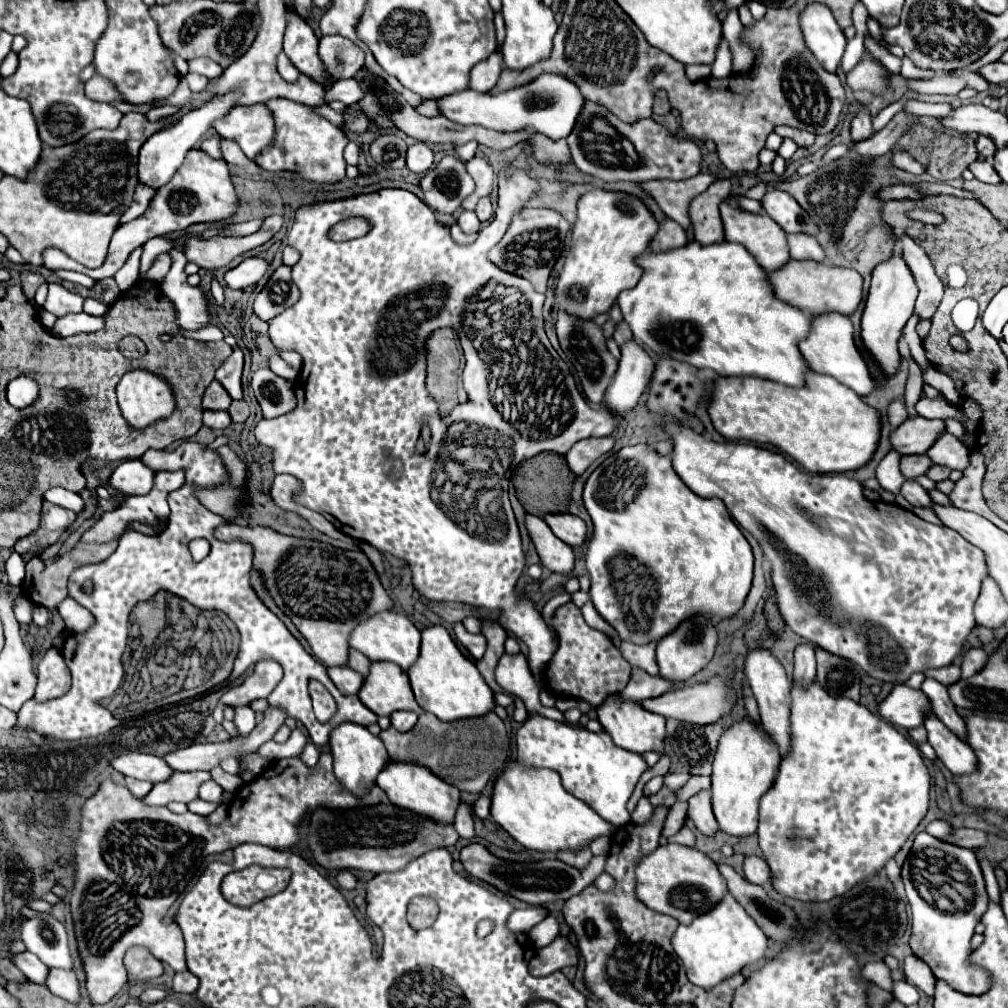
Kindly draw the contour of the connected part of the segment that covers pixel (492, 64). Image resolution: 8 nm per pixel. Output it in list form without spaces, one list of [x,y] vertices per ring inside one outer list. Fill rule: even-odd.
[[[494,52],[488,60],[472,68],[469,87],[477,92],[489,92],[498,82],[500,70],[502,70],[502,54]]]

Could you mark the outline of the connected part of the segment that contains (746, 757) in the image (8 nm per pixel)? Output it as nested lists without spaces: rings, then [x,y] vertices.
[[[742,720],[734,724],[732,728],[724,730],[716,756],[714,756],[714,770],[712,770],[712,810],[716,816],[716,822],[722,832],[730,836],[750,836],[758,828],[758,802],[760,798],[770,790],[770,786],[776,780],[780,766],[780,752],[772,740],[766,738],[766,732],[758,726],[754,726],[750,720]]]

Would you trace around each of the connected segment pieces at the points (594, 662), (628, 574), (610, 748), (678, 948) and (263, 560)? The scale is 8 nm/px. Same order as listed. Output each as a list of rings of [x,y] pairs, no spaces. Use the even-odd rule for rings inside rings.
[[[574,602],[560,606],[552,616],[550,626],[560,636],[560,652],[556,652],[552,656],[552,660],[544,672],[546,682],[550,678],[550,684],[544,684],[544,688],[552,696],[576,698],[576,700],[584,700],[592,706],[600,706],[600,702],[604,702],[606,696],[622,692],[626,688],[632,666],[620,656],[618,648],[612,644],[612,640],[604,632],[592,630],[584,622],[582,612]]]
[[[646,444],[626,446],[626,448],[610,454],[586,480],[582,500],[584,500],[584,506],[592,518],[592,524],[594,524],[594,532],[588,542],[588,552],[586,552],[586,568],[588,568],[590,582],[592,582],[590,600],[594,602],[594,608],[598,610],[598,614],[618,632],[618,636],[622,640],[628,640],[632,644],[648,644],[652,640],[660,640],[660,638],[668,636],[670,632],[674,632],[680,626],[680,622],[684,622],[696,614],[708,616],[712,620],[724,620],[724,618],[732,618],[744,606],[744,600],[746,600],[750,586],[752,586],[752,564],[754,564],[754,556],[752,556],[752,548],[750,548],[748,540],[744,538],[740,528],[730,518],[724,502],[718,498],[708,500],[708,498],[696,496],[674,472],[672,460],[668,456],[656,454]]]
[[[540,714],[528,716],[528,720],[516,732],[516,744],[518,760],[522,764],[556,770],[562,778],[564,790],[586,802],[606,822],[610,822],[616,828],[630,822],[626,802],[638,778],[648,768],[642,754],[618,748],[606,732],[594,734],[584,728],[562,724]]]
[[[724,894],[724,898],[712,908],[710,912],[704,912],[702,916],[696,916],[692,924],[684,926],[680,924],[672,936],[674,952],[684,962],[688,980],[702,988],[712,988],[720,984],[720,980],[740,972],[746,964],[764,960],[768,938],[756,926],[756,922],[736,904],[732,894]]]
[[[222,524],[214,530],[214,536],[220,540],[246,540],[254,546],[254,560],[256,560],[256,570],[262,574],[264,586],[270,592],[272,600],[276,606],[290,616],[298,632],[306,638],[306,642],[312,648],[312,654],[318,662],[324,666],[344,666],[348,660],[348,636],[356,624],[366,620],[368,616],[382,612],[382,610],[392,610],[392,600],[388,598],[386,590],[380,584],[380,578],[376,576],[370,560],[366,554],[360,550],[348,552],[334,548],[332,544],[316,542],[316,540],[304,540],[304,538],[294,538],[286,534],[278,534],[272,528],[264,526],[240,526],[240,524]]]

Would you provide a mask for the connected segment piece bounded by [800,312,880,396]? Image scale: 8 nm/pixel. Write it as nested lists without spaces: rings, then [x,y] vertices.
[[[826,312],[822,316],[812,316],[810,318],[810,332],[808,332],[808,336],[804,340],[800,340],[800,354],[802,354],[804,362],[808,364],[808,368],[812,368],[812,372],[832,376],[838,382],[852,388],[860,396],[866,396],[876,386],[880,386],[880,384],[876,384],[872,380],[868,364],[866,364],[864,356],[860,354],[860,348],[854,342],[850,318],[844,316],[844,314]]]

